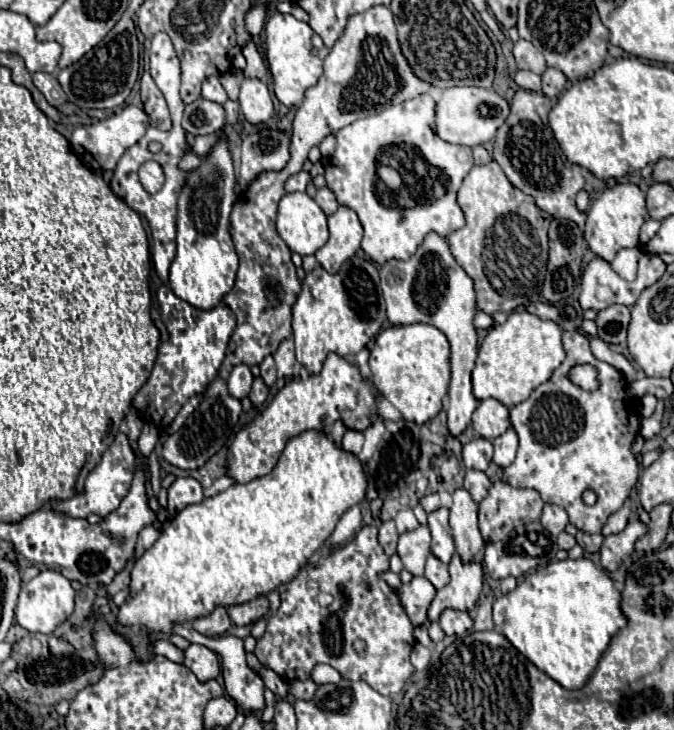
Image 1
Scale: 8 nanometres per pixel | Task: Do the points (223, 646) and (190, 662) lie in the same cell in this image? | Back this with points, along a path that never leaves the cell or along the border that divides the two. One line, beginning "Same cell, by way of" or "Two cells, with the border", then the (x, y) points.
Two cells, with the border (191, 643), (205, 645), (207, 646), (207, 648), (210, 648), (213, 652), (216, 652), (218, 654), (218, 657), (221, 659), (221, 678)

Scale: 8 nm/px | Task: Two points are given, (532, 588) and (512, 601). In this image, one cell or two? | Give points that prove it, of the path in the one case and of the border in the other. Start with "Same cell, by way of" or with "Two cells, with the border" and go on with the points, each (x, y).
Same cell, by way of (522, 592)

